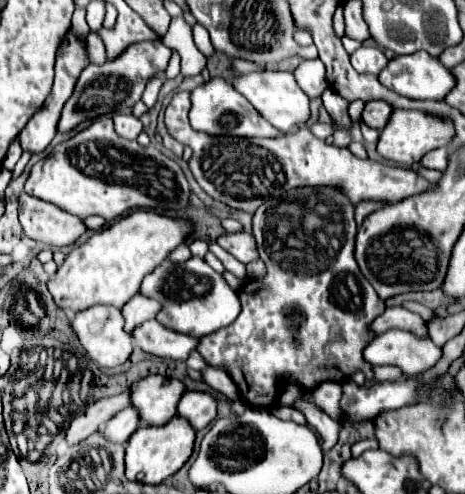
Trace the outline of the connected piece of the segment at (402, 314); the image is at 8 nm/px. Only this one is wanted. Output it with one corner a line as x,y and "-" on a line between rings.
386,307
386,311
380,317
376,317
371,324
371,329
377,336
392,327
410,329
418,335
426,335
426,327
424,327
424,321
420,319
420,315
416,315
404,307

